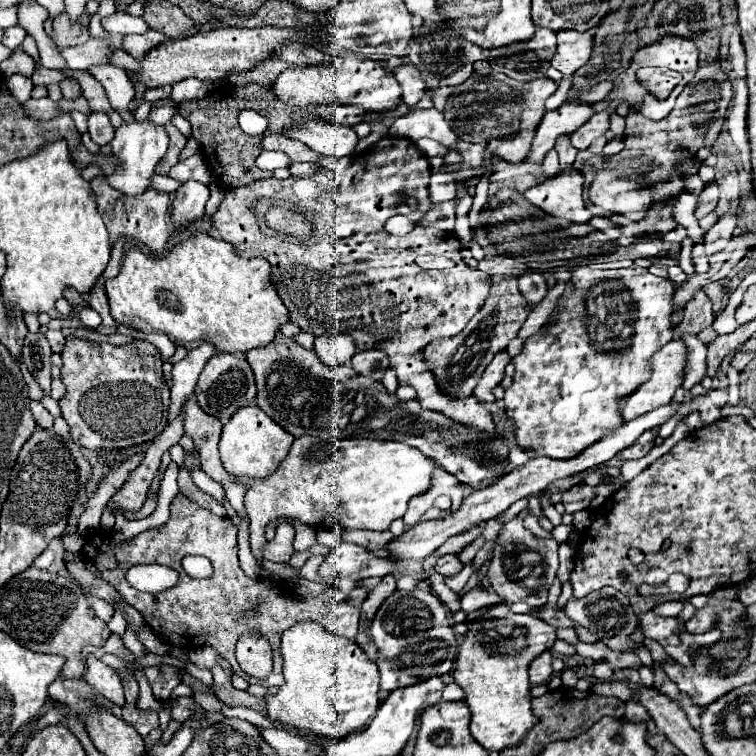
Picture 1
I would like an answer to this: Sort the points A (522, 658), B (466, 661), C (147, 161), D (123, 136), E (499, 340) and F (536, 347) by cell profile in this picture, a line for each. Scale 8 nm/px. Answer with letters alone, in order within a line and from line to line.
A B
C D
E
F

